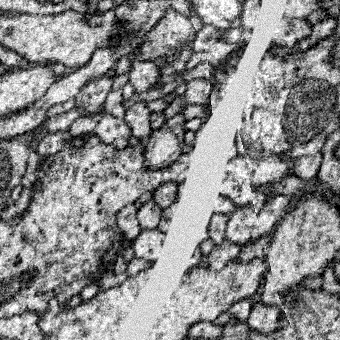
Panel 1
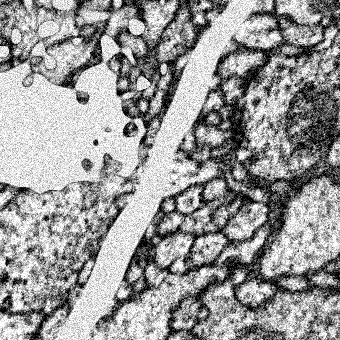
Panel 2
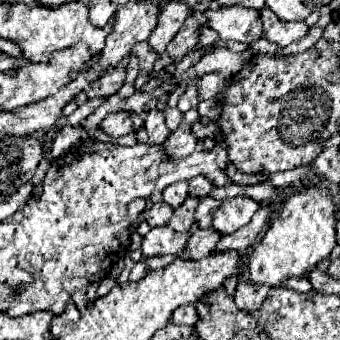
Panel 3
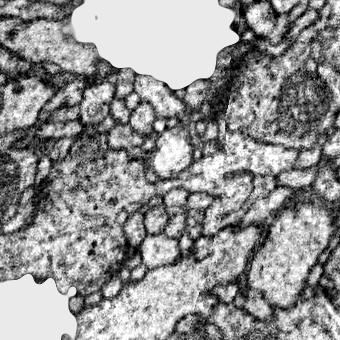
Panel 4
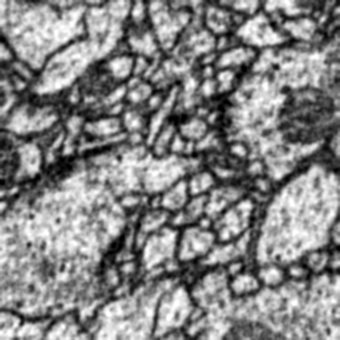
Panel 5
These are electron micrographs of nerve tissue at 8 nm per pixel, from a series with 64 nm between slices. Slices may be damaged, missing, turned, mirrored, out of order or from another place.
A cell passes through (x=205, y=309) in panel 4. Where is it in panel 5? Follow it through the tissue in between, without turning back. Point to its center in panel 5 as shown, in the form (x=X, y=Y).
(x=174, y=309)

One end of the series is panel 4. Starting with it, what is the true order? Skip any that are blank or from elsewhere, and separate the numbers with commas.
4, 1, 3, 2, 5

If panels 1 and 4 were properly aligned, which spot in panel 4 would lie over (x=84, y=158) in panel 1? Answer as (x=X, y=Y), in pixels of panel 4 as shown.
(x=93, y=165)

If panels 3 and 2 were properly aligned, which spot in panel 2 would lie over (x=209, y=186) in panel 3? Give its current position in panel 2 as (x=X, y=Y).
(x=223, y=192)

